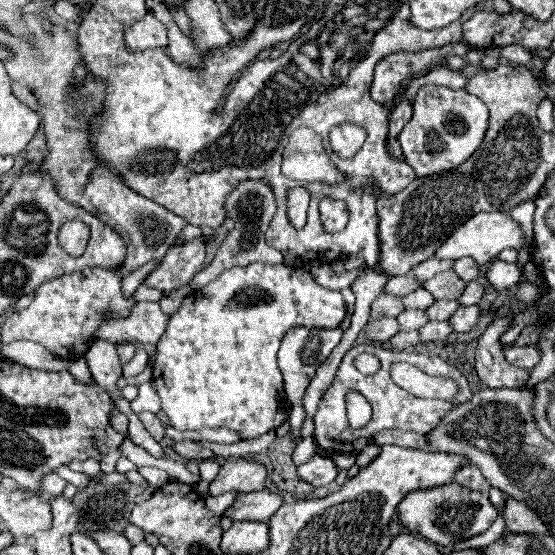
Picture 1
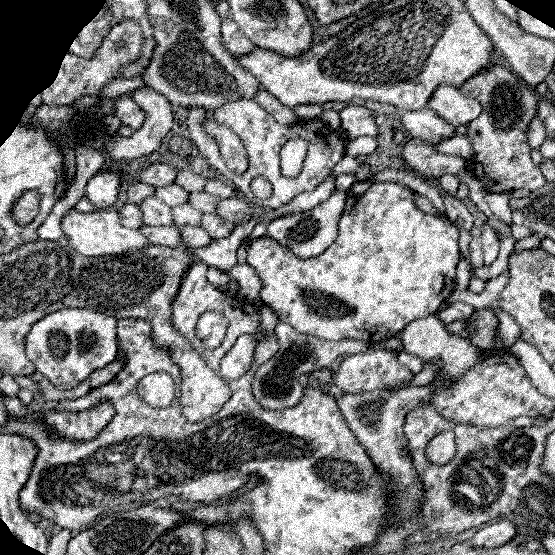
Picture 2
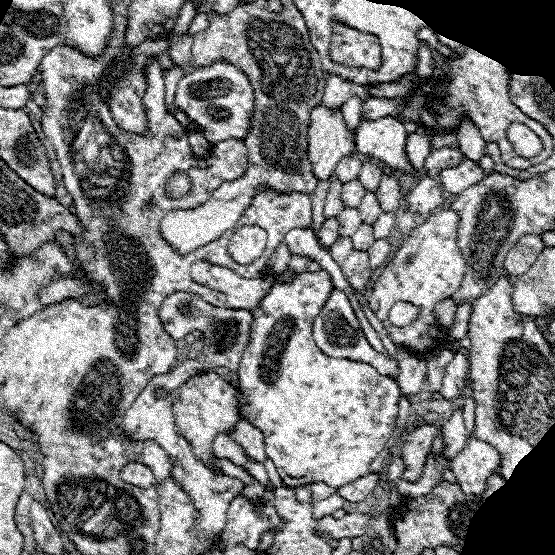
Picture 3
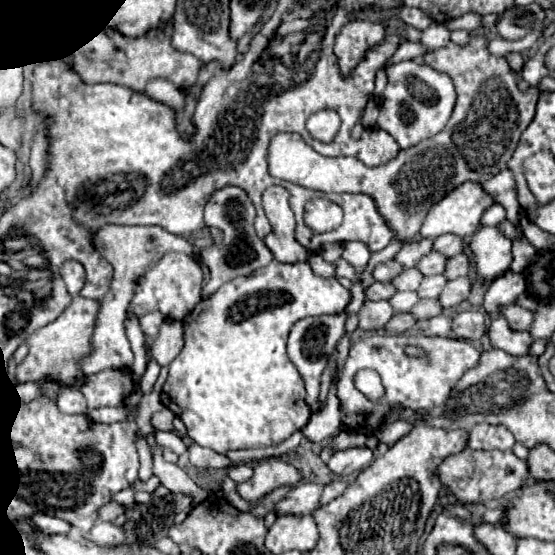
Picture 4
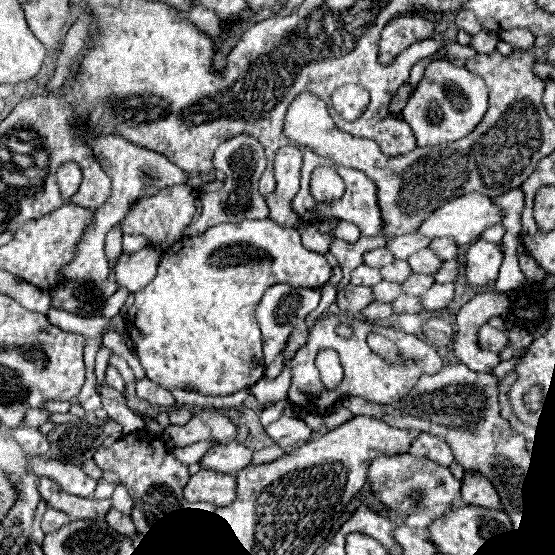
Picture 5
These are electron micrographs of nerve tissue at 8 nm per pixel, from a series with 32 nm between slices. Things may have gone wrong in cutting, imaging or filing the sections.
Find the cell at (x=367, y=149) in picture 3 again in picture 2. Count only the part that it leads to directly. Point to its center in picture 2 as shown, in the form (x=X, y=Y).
(x=102, y=190)

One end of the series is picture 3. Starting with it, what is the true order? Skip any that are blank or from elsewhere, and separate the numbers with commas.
3, 4, 5, 2, 1

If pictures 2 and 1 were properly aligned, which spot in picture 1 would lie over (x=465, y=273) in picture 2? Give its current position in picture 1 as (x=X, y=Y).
(x=148, y=400)

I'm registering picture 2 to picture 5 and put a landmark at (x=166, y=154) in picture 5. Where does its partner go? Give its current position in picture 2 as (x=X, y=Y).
(x=343, y=425)

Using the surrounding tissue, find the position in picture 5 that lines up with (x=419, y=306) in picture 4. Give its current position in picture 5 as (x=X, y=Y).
(x=395, y=301)

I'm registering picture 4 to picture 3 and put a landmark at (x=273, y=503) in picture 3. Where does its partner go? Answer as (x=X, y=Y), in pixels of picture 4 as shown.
(x=137, y=399)

